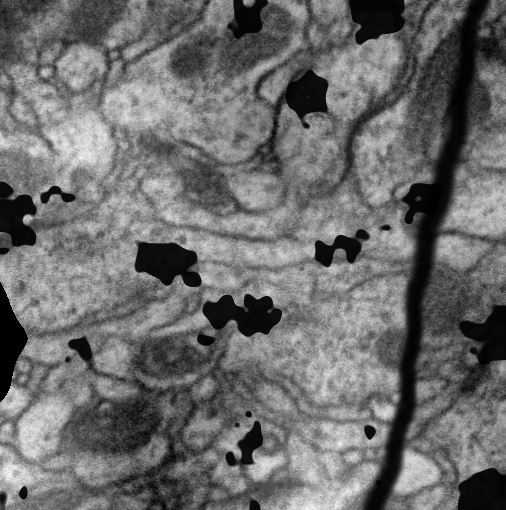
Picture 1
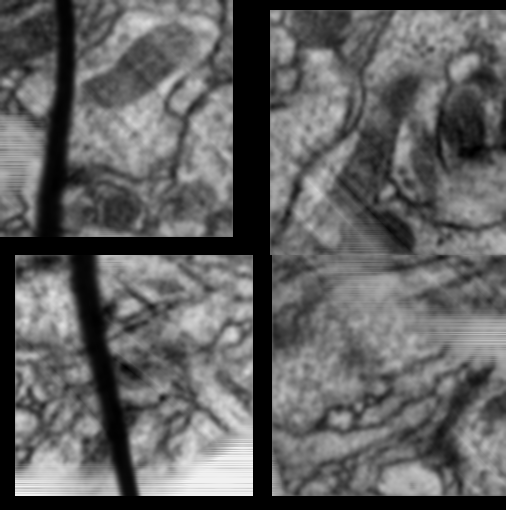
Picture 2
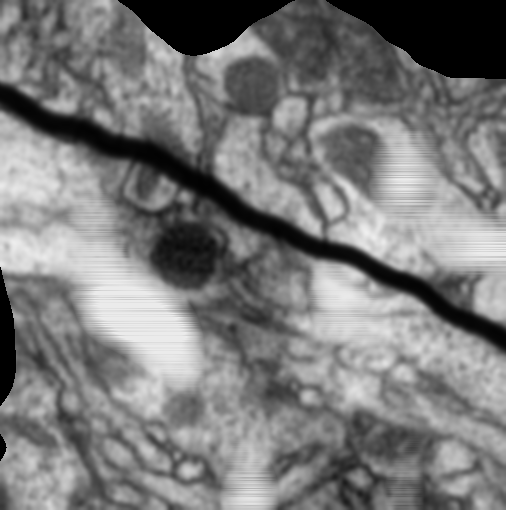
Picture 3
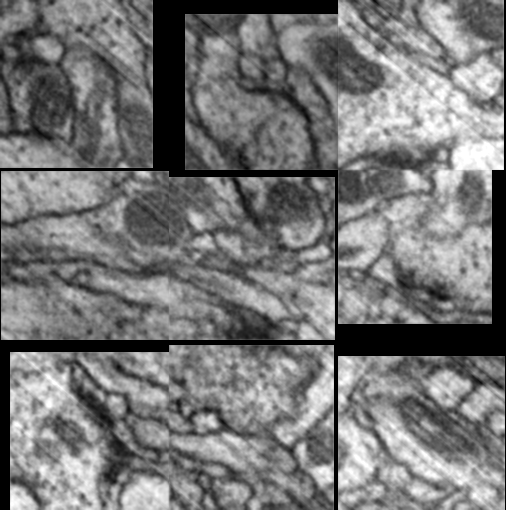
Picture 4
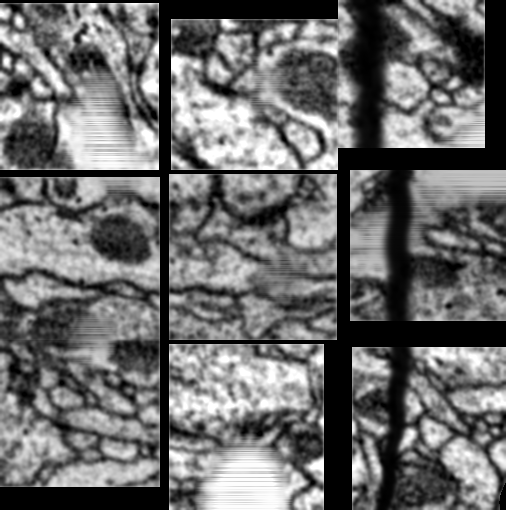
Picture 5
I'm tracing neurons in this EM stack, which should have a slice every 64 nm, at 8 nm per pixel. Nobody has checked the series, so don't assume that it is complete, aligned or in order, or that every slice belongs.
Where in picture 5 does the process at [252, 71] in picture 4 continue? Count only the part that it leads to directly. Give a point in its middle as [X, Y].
[217, 73]

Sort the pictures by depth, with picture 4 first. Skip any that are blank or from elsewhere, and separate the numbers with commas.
4, 2, 3, 1, 5

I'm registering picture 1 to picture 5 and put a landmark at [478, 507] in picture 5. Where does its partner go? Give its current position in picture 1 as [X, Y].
[37, 456]

